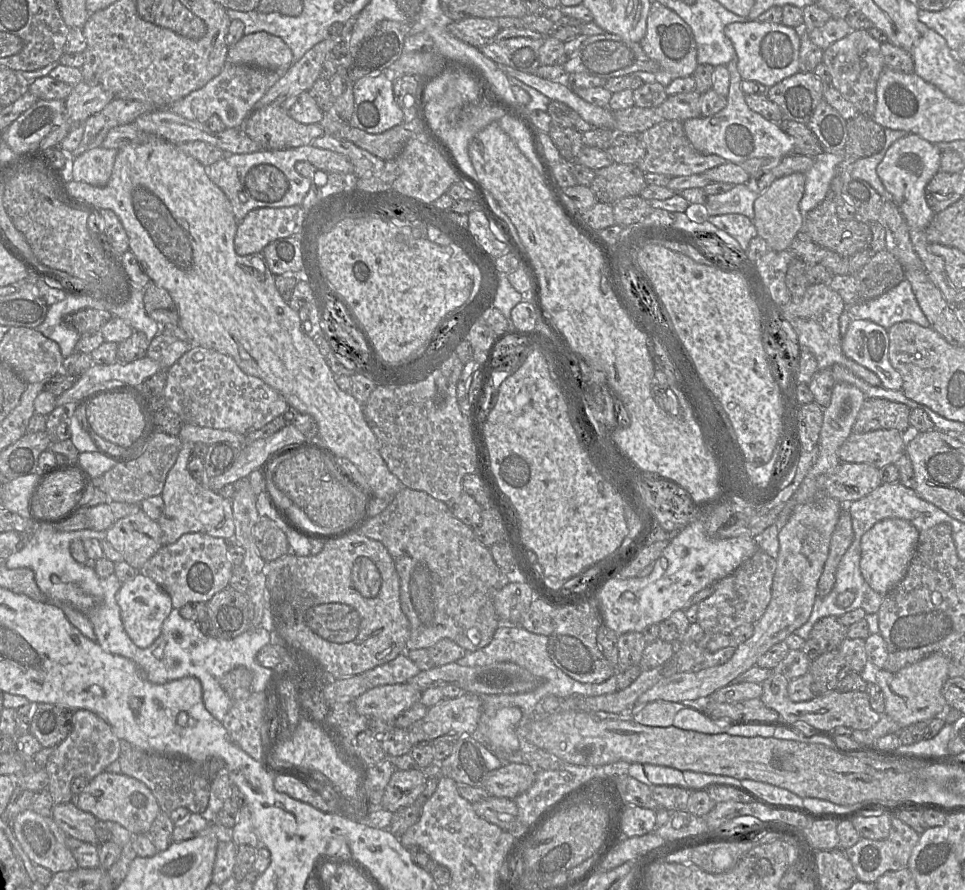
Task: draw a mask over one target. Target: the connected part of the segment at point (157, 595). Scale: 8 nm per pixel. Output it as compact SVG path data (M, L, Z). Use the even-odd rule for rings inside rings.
M141 573L121 583L115 599L120 608L121 620L127 635L137 647L143 649L149 647L159 637L162 624L173 609L168 593Z

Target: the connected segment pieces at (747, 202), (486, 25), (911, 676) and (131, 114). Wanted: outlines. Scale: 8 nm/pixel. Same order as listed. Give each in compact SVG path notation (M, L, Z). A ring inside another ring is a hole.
M737 184L727 192L707 196L705 207L709 216L741 214L753 222L753 206L757 197L746 184Z
M467 17L447 24L453 36L478 48L488 43L500 29L497 18Z
M933 653L921 661L908 665L897 672L889 672L884 668L876 668L867 664L860 673L867 682L877 684L885 697L885 711L901 728L906 728L916 722L931 720L942 716L948 704L942 694L942 688L948 676L949 661L942 653Z
M113 99L102 111L84 122L82 140L71 156L74 158L90 149L101 147L112 128L133 123L138 116L154 110L153 105L138 100Z

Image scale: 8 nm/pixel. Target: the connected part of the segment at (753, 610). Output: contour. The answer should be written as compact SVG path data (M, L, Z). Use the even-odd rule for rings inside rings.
M760 548L732 574L715 585L714 592L698 604L696 622L705 633L730 634L743 624L755 624L765 612L770 599L776 560Z

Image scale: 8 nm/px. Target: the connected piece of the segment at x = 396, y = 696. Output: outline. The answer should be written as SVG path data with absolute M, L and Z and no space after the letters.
M397 683L370 688L354 700L356 710L392 724L404 711L421 700L422 691L409 683Z

